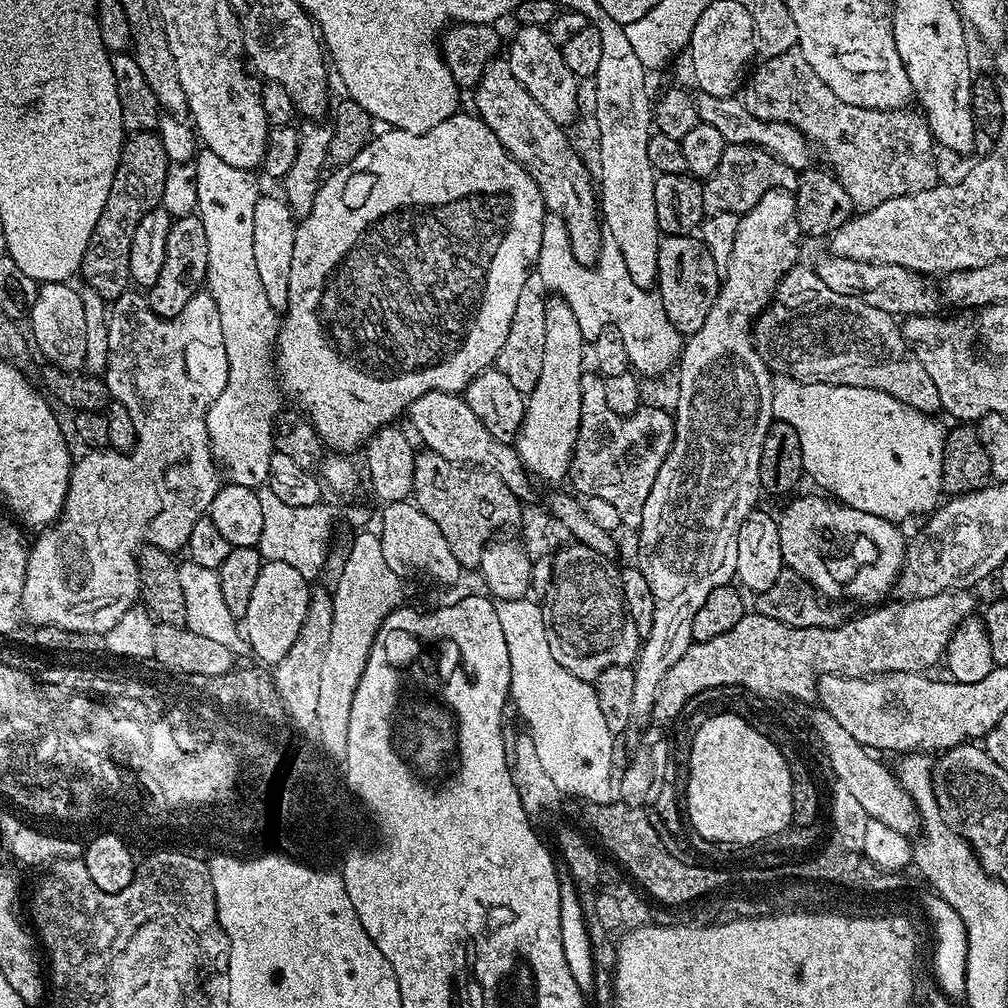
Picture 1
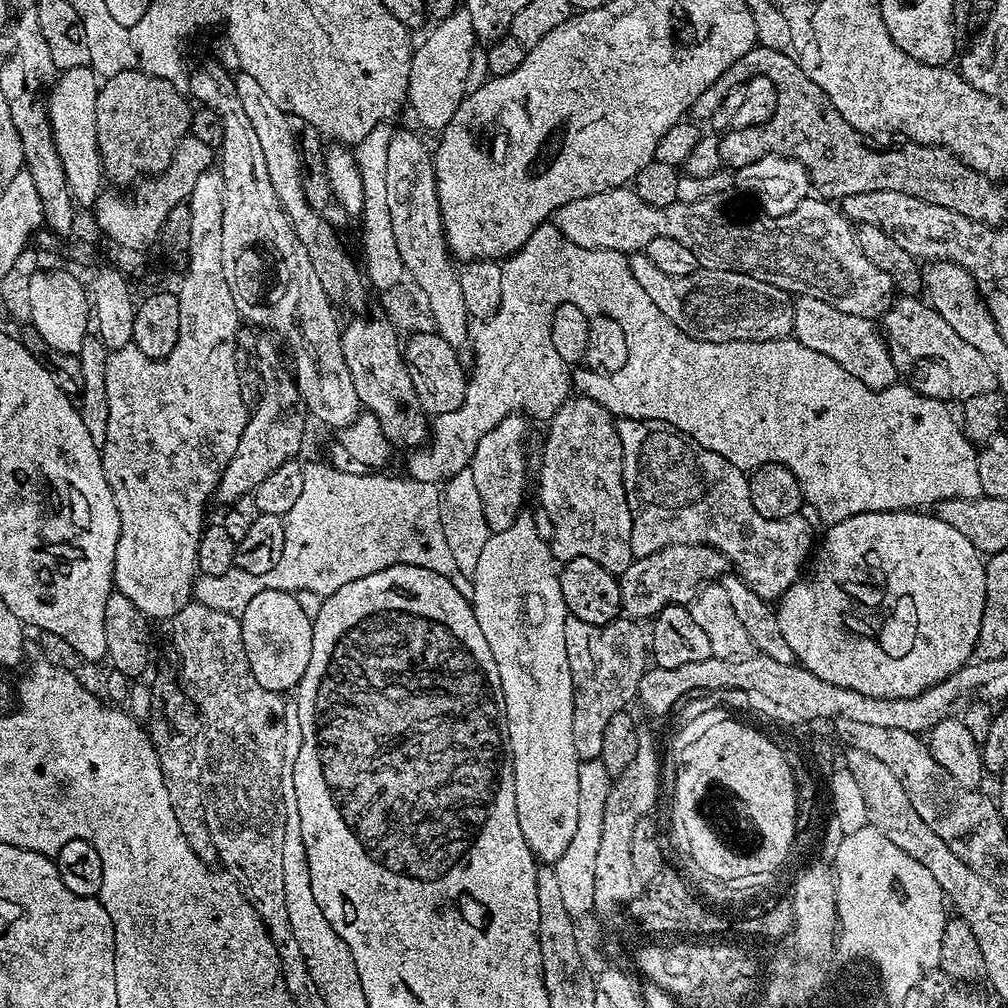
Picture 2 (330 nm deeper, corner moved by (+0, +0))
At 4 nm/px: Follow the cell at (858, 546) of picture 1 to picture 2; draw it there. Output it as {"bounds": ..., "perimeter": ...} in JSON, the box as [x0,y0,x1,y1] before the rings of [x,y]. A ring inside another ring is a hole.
{"bounds":[776,510,986,699],"perimeter":[[[920,510],[863,512],[827,529],[828,533],[821,544],[819,541],[810,564],[812,580],[796,580],[794,586],[790,586],[790,590],[786,590],[780,597],[776,608],[778,626],[782,626],[782,638],[786,638],[794,656],[802,660],[804,668],[810,673],[816,674],[825,682],[833,683],[834,686],[856,691],[860,696],[868,696],[870,699],[910,699],[911,696],[922,694],[928,687],[949,678],[950,674],[954,674],[973,659],[986,606],[985,557],[972,545],[970,538],[966,538],[966,534],[958,534],[954,526],[946,526],[946,522],[942,522],[934,514],[923,516],[924,514]]]}

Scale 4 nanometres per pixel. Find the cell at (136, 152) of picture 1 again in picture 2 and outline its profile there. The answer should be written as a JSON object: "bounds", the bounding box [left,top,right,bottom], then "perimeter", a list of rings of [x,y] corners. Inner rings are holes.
{"bounds":[94,72,193,186],"perimeter":[[[123,72],[122,74],[114,74],[113,76],[107,77],[107,79],[99,85],[94,109],[94,115],[96,117],[96,148],[100,151],[100,162],[104,166],[104,174],[107,183],[112,183],[109,185],[124,186],[120,184],[128,184],[127,186],[132,186],[149,176],[159,176],[161,172],[166,170],[166,166],[170,166],[170,158],[174,154],[178,142],[182,142],[182,138],[189,135],[192,127],[193,109],[191,107],[188,108],[189,101],[186,99],[186,96],[186,101],[184,101],[183,95],[185,96],[185,93],[181,91],[181,89],[173,86],[170,82],[166,82],[162,78],[151,76],[145,72]]]}

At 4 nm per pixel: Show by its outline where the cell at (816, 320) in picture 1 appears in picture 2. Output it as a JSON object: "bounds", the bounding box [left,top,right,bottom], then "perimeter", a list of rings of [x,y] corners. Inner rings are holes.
{"bounds":[628,251,795,342],"perimeter":[[[643,251],[631,253],[628,256],[628,265],[632,271],[632,277],[642,290],[646,290],[650,302],[678,326],[687,336],[695,340],[706,342],[766,342],[767,340],[782,340],[793,335],[795,322],[795,310],[793,297],[783,292],[778,286],[770,282],[758,282],[758,278],[750,278],[750,274],[738,274],[726,270],[710,270],[697,267],[694,274],[682,274],[682,278],[674,278],[674,274],[662,274],[650,258],[644,256]]]}

